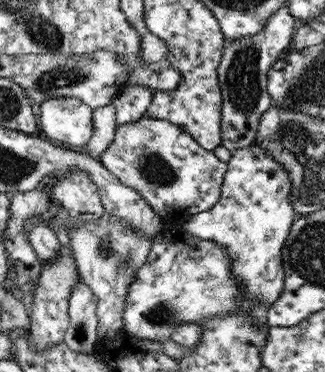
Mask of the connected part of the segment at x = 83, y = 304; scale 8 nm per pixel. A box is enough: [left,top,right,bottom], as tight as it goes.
[63,282,99,354]

